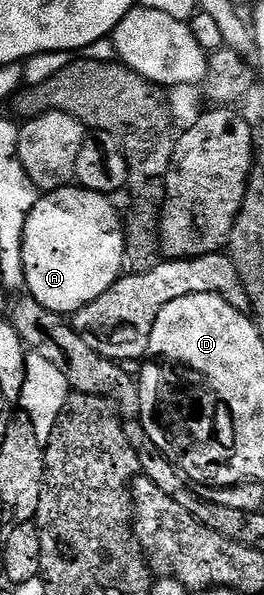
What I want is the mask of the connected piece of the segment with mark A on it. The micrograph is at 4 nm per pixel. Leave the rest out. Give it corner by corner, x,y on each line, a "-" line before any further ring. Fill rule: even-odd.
79,185
59,187
37,198
30,217
26,217
26,229
22,237
22,265
26,269
26,291
38,305
54,313
71,317
90,301
98,301
106,289
116,284
125,270
124,224
122,215
116,212
113,200
106,195
88,191

